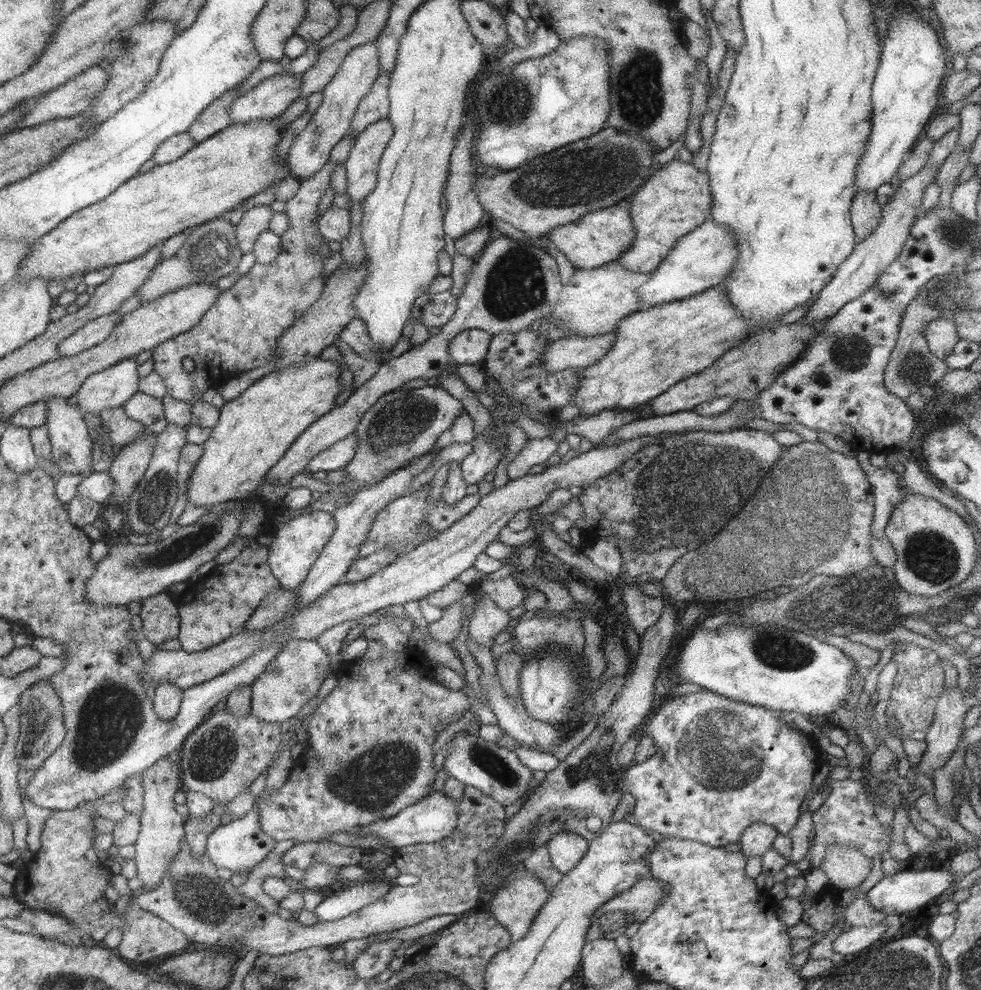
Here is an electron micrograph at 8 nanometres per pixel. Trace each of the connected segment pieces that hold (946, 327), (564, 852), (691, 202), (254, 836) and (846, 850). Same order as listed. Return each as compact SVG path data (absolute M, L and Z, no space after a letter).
M949 315L929 320L923 330L929 352L943 360L952 350L953 346L960 340L956 327Z
M569 831L555 833L545 846L552 867L561 875L567 874L577 865L577 862L581 861L587 847L588 841L575 833L569 833Z
M671 159L657 169L631 194L627 202L635 237L629 249L617 258L618 266L633 273L650 275L665 259L679 238L699 226L711 213L711 190L707 174L691 163Z
M272 761L249 786L250 794L254 798L253 808L249 810L249 813L238 820L230 821L224 826L218 826L218 828L215 828L215 830L207 836L205 849L207 858L213 862L216 868L231 870L233 876L239 874L249 875L253 866L259 864L259 862L267 856L267 852L274 847L275 840L270 836L267 836L267 834L261 831L261 828L259 827L259 811L257 807L257 798L260 797L261 792L264 790L267 771L268 768L271 767L271 764Z
M831 841L827 845L825 857L821 859L821 869L828 883L840 892L855 889L865 881L871 871L871 859L867 859L853 847L835 847Z

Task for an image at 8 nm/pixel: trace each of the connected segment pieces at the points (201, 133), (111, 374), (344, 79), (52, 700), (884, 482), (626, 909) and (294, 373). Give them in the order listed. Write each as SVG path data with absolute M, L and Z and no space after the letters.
M237 84L230 90L218 96L213 102L210 102L193 122L189 125L186 132L189 136L193 136L195 142L203 142L206 138L217 134L220 130L223 130L227 125L231 124L229 120L229 107L233 103L233 99L237 99L239 94L237 91L240 90L240 84Z
M133 357L125 358L85 377L75 394L79 415L99 415L103 410L120 408L139 392L137 365Z
M377 40L353 47L346 54L329 83L320 90L323 92L323 98L314 110L312 120L303 127L299 134L294 136L291 146L285 154L289 156L287 162L289 162L291 175L301 182L305 178L309 178L313 172L318 172L318 169L329 160L331 148L339 142L339 138L343 138L347 134L351 117L353 117L359 101L371 89L371 83L377 79L377 75L379 75Z
M51 679L37 680L17 698L19 705L19 736L15 746L15 759L21 771L36 771L41 764L60 746L65 736L61 700L53 686Z
M876 468L871 472L870 485L875 505L870 535L877 539L884 536L884 528L889 520L889 514L893 512L893 507L903 500L903 493L897 487L900 479L898 468Z
M649 875L644 876L632 888L615 894L613 898L609 898L608 902L603 902L601 906L597 906L593 910L591 918L589 918L589 928L585 932L585 941L590 941L598 938L614 939L621 936L624 930L632 922L643 922L651 910L657 906L659 898L663 898L665 891L669 891L670 887L664 882L658 882Z
M317 356L305 364L270 371L237 398L224 402L217 423L202 443L203 453L189 473L187 502L209 510L213 504L248 497L297 436L332 410L339 374L339 364Z

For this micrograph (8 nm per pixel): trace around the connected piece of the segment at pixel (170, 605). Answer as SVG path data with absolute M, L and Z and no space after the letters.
M159 592L140 602L142 636L153 645L176 638L179 630L177 606L167 592Z

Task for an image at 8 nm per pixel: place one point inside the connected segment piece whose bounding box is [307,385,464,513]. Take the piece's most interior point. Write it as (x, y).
(404, 423)

